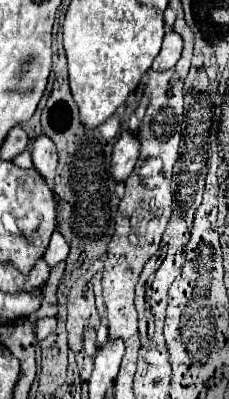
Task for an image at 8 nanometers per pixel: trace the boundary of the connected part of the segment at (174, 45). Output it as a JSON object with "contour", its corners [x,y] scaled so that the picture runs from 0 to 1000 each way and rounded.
{"contour":[[[729,78],[729,83],[721,83],[721,98],[712,98],[712,123],[703,123],[703,133],[677,143],[659,173],[668,173],[668,178],[747,173],[747,168],[782,153],[790,123],[799,123],[799,98],[790,98],[790,88],[782,88],[773,78]]]}

